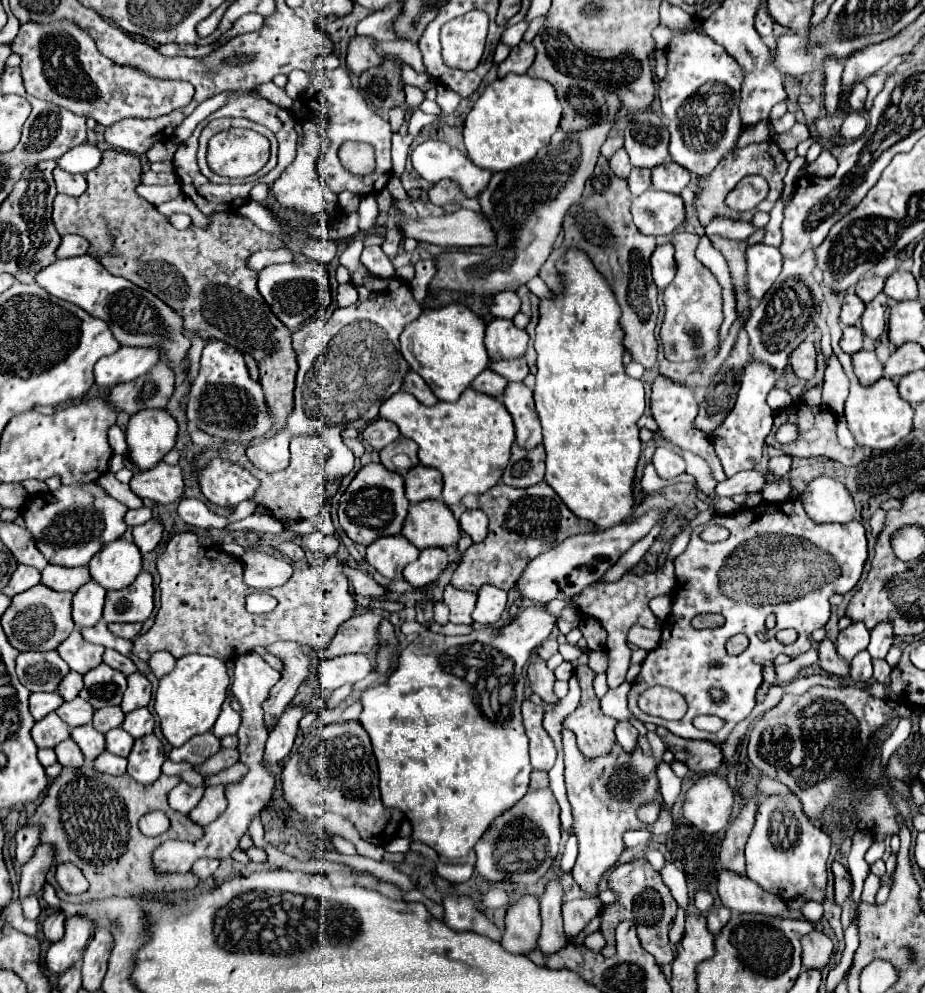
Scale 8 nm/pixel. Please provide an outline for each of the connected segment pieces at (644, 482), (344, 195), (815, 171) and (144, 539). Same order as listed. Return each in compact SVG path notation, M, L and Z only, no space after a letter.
M650 463L645 467L643 477L640 482L640 486L643 492L647 492L649 494L657 491L660 479L657 476L654 466Z
M342 192L338 195L340 207L348 212L356 212L360 204L361 197L351 192Z
M823 150L819 158L807 166L807 172L811 176L821 176L821 178L833 176L835 170L837 170L837 158L829 150Z
M151 518L149 522L133 528L133 540L139 546L143 554L151 552L163 538L163 524L157 518Z

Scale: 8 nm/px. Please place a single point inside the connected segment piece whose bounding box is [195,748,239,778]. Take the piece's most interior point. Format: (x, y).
(223, 758)

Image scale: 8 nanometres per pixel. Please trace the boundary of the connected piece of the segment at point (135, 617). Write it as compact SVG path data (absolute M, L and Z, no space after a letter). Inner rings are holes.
M139 572L133 584L121 590L109 590L105 596L103 620L109 622L145 622L153 612L153 578Z

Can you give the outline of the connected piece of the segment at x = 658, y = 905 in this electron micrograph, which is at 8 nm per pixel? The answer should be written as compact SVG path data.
M627 862L617 864L609 874L609 888L617 892L617 902L603 906L599 912L601 918L601 934L605 936L607 944L601 950L603 956L615 954L615 928L621 920L631 920L637 926L637 936L641 940L641 946L655 956L657 964L669 964L673 960L673 950L669 946L669 930L673 926L673 918L677 912L677 902L671 896L669 888L663 884L659 872L647 862Z

